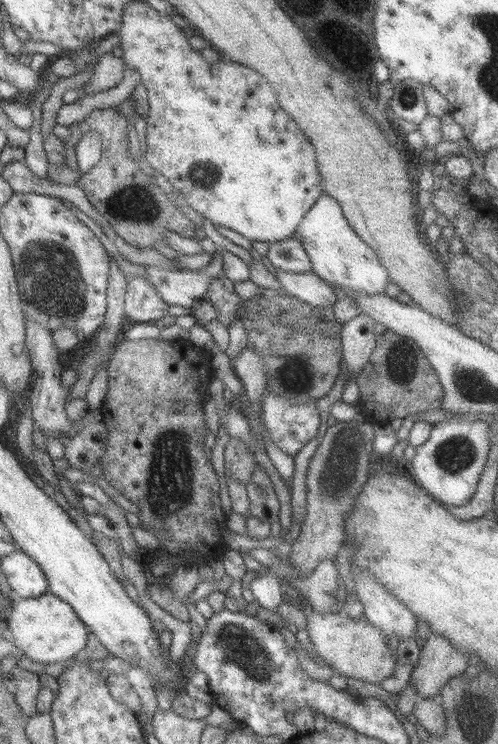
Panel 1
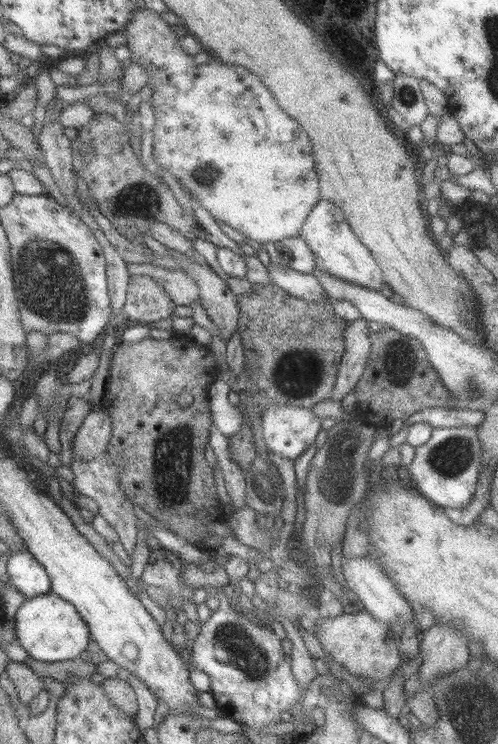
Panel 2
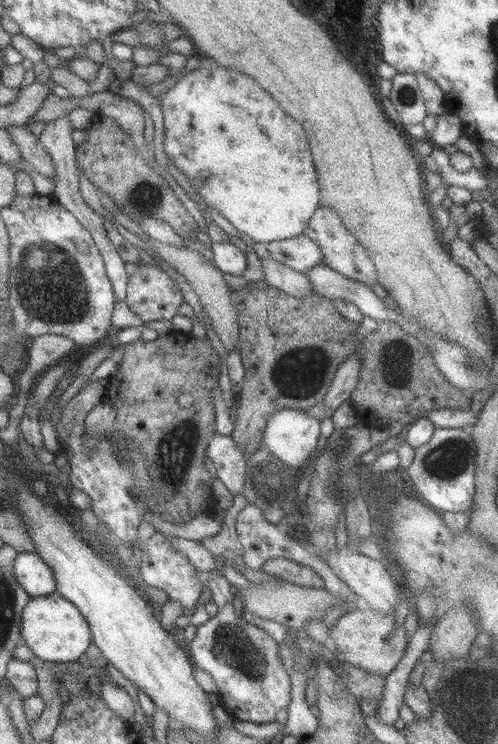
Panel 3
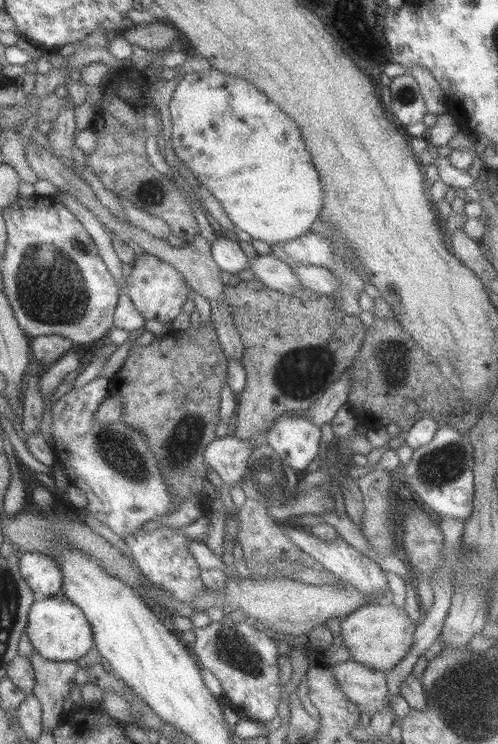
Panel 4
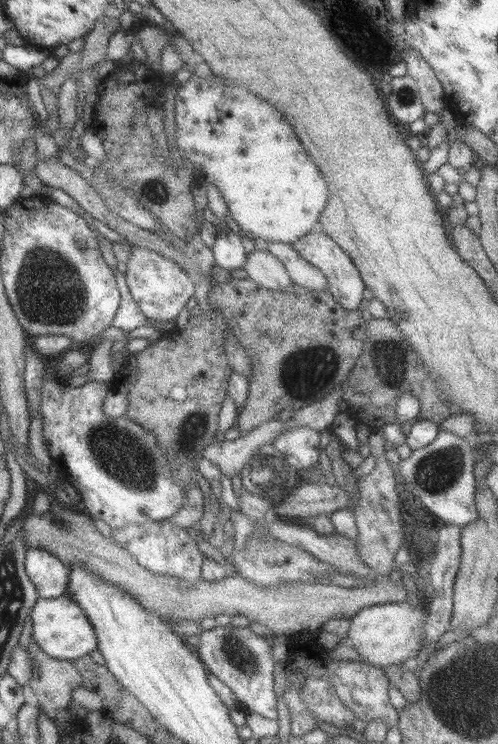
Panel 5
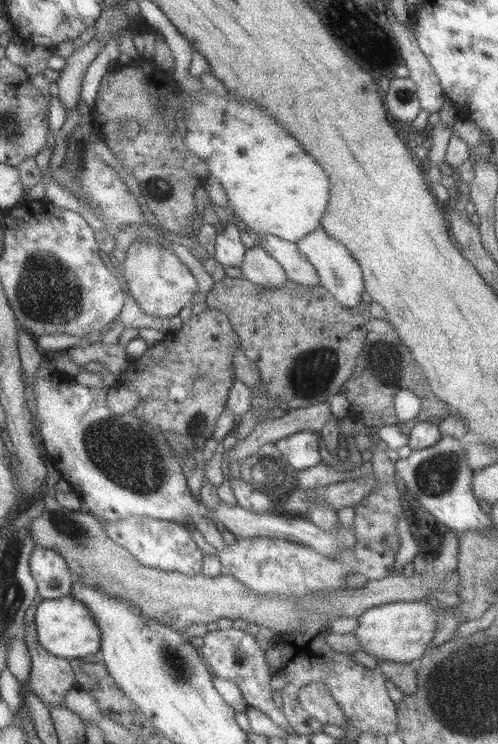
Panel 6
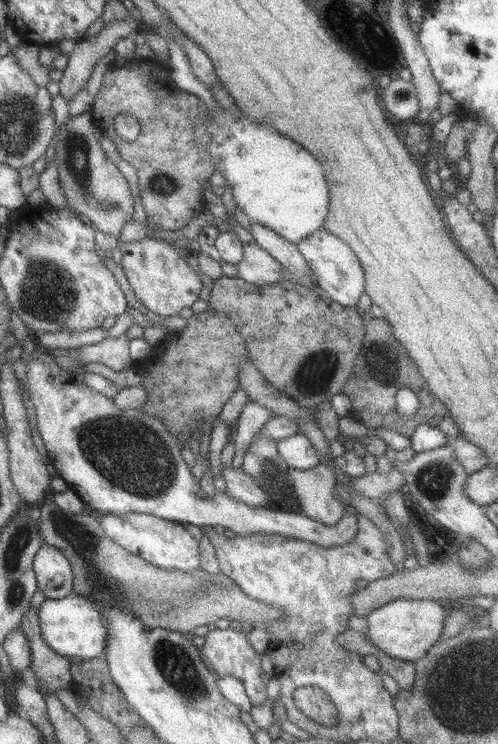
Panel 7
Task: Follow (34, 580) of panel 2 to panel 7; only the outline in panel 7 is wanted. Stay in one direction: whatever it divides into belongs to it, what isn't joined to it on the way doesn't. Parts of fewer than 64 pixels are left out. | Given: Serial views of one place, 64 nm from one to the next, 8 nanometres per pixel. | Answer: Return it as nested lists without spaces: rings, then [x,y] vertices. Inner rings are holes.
[[[43,543],[33,556],[32,569],[36,578],[37,590],[43,593],[45,599],[57,600],[73,593],[70,563],[59,549]]]

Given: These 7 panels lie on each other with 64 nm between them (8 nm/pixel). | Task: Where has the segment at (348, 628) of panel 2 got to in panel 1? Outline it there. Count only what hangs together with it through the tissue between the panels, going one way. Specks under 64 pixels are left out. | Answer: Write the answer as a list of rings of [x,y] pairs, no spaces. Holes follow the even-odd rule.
[[[308,611],[306,631],[310,640],[308,647],[315,650],[337,675],[377,685],[393,673],[397,657],[385,643],[387,636],[381,633],[381,629],[373,627],[365,616],[351,619],[342,611],[323,614]]]

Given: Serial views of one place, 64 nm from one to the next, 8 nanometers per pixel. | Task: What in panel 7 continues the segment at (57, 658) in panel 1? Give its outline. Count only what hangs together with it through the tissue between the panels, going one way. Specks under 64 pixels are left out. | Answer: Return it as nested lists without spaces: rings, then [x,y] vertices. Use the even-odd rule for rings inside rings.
[[[74,593],[57,600],[44,599],[37,610],[37,622],[43,641],[55,653],[64,657],[79,656],[87,660],[103,657],[107,629],[95,602]]]

